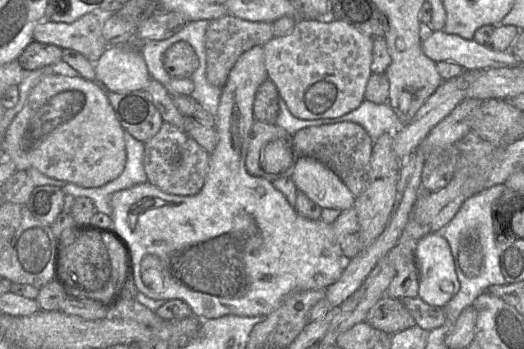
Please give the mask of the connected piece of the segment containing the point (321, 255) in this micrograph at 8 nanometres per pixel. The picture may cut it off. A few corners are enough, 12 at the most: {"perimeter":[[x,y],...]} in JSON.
{"perimeter":[[262,46],[231,68],[197,194],[146,182],[113,226],[163,264],[152,297],[267,316],[346,264],[246,169]]}

